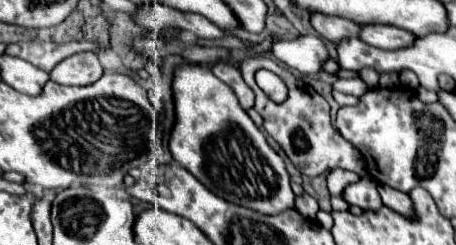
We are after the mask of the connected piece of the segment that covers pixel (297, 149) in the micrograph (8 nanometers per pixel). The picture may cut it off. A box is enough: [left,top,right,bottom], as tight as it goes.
[240,57,366,177]

